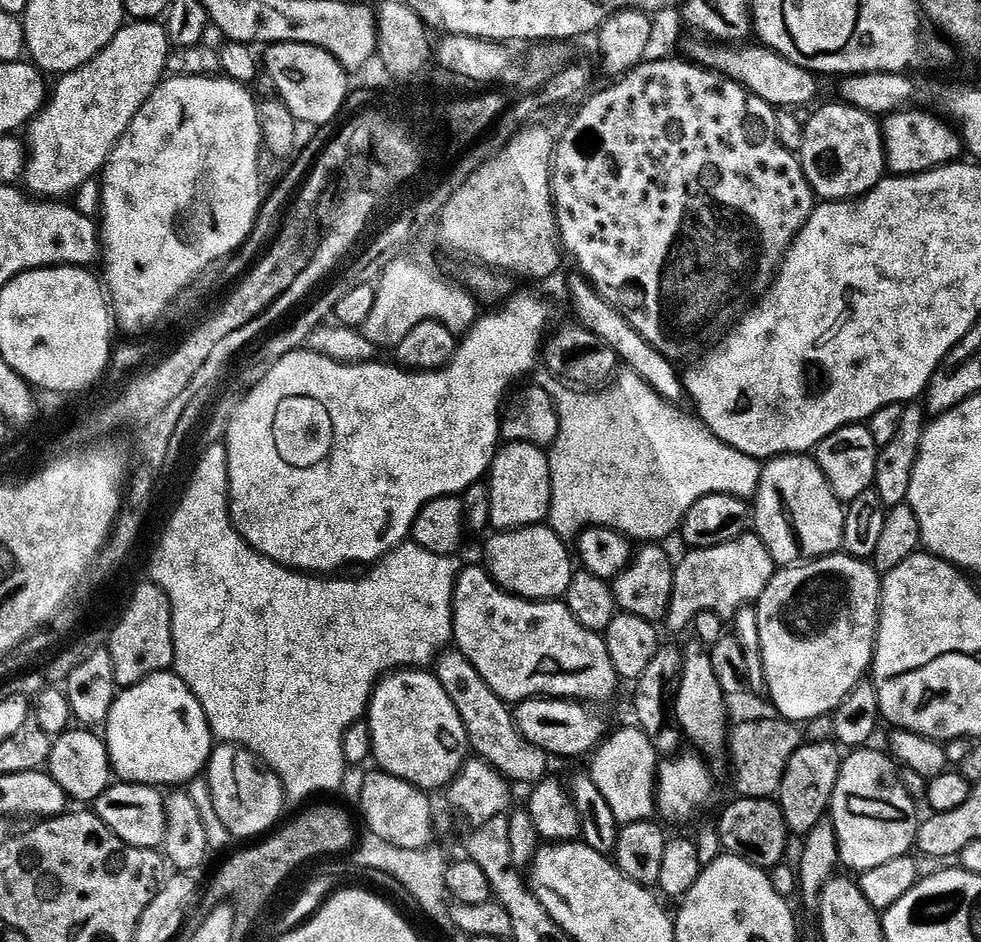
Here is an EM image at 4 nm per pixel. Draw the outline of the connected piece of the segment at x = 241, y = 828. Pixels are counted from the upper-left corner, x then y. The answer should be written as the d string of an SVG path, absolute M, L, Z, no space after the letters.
M244 752L240 755L242 756L236 764L234 778L224 777L222 784L217 786L216 792L212 792L210 798L221 822L235 839L254 840L267 835L281 823L280 818L286 808L286 790L279 775L271 771L258 772L257 766L252 764L254 758L251 753Z

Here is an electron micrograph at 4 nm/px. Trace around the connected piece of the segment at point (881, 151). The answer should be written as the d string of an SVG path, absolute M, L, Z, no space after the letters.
M845 102L828 104L812 116L808 124L812 148L820 159L819 187L828 191L832 202L863 198L885 179L888 168L884 129L875 115Z

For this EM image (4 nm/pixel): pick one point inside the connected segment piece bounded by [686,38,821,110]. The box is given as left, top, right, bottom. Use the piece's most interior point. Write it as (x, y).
(782, 83)

